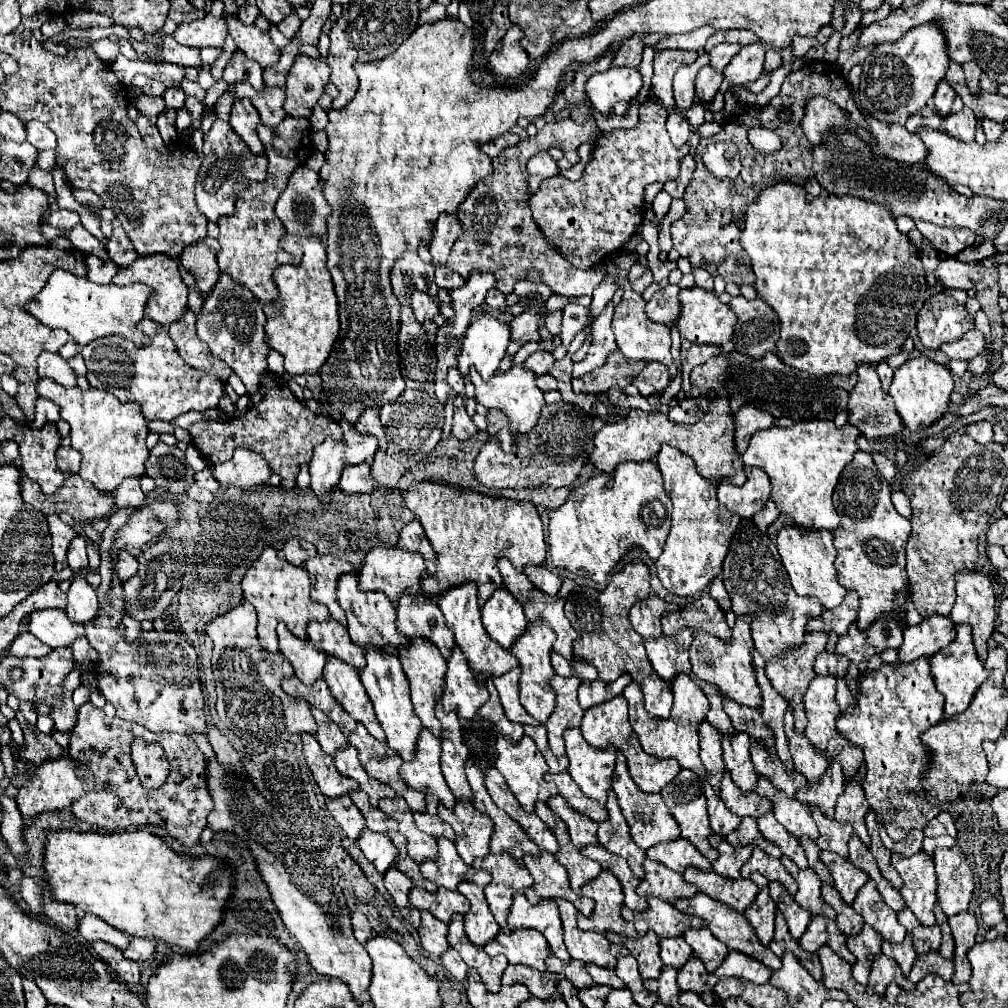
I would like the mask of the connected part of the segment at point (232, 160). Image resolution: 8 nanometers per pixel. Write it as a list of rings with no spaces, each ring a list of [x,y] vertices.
[[[214,120],[210,132],[204,136],[204,158],[196,178],[196,202],[200,212],[212,222],[216,222],[224,214],[232,214],[236,194],[248,188],[250,184],[248,178],[252,178],[252,174],[254,180],[266,178],[266,166],[268,166],[266,154],[260,156],[252,154],[246,142],[232,130],[230,122]]]

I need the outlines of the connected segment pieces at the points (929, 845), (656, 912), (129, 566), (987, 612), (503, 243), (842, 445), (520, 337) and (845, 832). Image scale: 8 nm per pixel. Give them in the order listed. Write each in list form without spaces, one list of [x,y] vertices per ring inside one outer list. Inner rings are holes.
[[[926,838],[924,840],[924,852],[928,852],[928,856],[934,856],[934,850],[940,846],[956,846],[954,838]]]
[[[648,900],[646,912],[632,912],[624,906],[622,918],[632,922],[640,936],[644,936],[648,930],[652,930],[660,938],[682,936],[688,928],[704,926],[704,920],[700,920],[696,916],[688,916],[688,914],[676,910],[672,904],[664,904],[662,900]]]
[[[122,550],[120,556],[118,556],[118,578],[126,582],[136,572],[138,572],[138,560],[130,552]]]
[[[980,572],[956,574],[956,602],[950,612],[952,622],[966,622],[972,626],[972,638],[978,658],[986,660],[988,638],[996,624],[996,596],[992,582]]]
[[[566,118],[562,122],[547,123],[543,129],[534,136],[520,140],[514,148],[506,148],[500,156],[492,158],[494,172],[484,182],[484,186],[474,186],[466,200],[458,206],[456,218],[462,224],[462,236],[452,246],[448,268],[462,276],[464,280],[470,278],[472,272],[490,272],[496,278],[494,288],[500,290],[504,296],[514,292],[514,284],[528,278],[528,270],[536,270],[540,276],[540,282],[550,286],[552,294],[574,298],[592,294],[594,288],[604,280],[606,276],[606,264],[598,264],[596,268],[580,270],[572,268],[564,256],[560,256],[550,242],[542,236],[536,222],[530,214],[530,190],[528,190],[528,170],[526,162],[536,152],[556,147],[560,150],[576,150],[580,144],[594,140],[596,124],[592,118],[588,118],[586,124],[576,124],[572,118]]]
[[[806,420],[788,428],[772,426],[752,436],[742,460],[746,466],[762,468],[768,474],[772,484],[770,500],[792,520],[794,526],[798,526],[802,532],[822,528],[834,530],[840,516],[832,506],[832,492],[840,472],[858,450],[856,438],[856,426],[846,424],[844,428],[836,428],[832,420]]]
[[[532,300],[528,310],[524,310],[520,316],[516,316],[510,324],[510,338],[514,342],[518,342],[520,346],[524,346],[526,342],[538,342],[540,340],[540,334],[538,334],[540,310],[536,304],[538,302]]]
[[[812,808],[812,818],[820,830],[820,838],[816,840],[818,848],[848,858],[848,842],[854,834],[852,828],[848,828],[848,824],[840,824],[838,820],[824,820],[816,808]]]

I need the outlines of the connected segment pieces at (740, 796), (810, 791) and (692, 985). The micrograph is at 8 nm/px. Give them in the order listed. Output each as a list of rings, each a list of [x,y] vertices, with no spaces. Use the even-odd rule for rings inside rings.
[[[728,776],[722,778],[722,788],[720,788],[720,798],[722,802],[736,814],[736,816],[750,816],[750,818],[760,818],[766,812],[772,810],[772,804],[764,800],[762,796],[756,796],[754,792],[740,792]]]
[[[830,764],[826,776],[822,776],[822,784],[810,784],[804,788],[804,792],[798,792],[796,798],[810,808],[820,808],[826,818],[834,818],[834,808],[840,792],[844,792],[844,776],[840,772],[840,764]]]
[[[692,956],[692,960],[688,964],[684,964],[684,968],[678,970],[678,988],[682,992],[696,992],[698,996],[702,996],[702,1000],[706,1004],[712,1004],[714,996],[706,984],[706,978],[708,978],[708,972],[706,972],[704,964],[700,964],[700,960],[696,960]]]

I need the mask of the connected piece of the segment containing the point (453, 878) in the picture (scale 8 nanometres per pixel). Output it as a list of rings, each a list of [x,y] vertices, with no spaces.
[[[448,838],[438,840],[438,852],[440,852],[438,860],[424,862],[420,866],[422,876],[426,880],[432,880],[434,884],[448,890],[456,890],[460,882],[474,882],[476,886],[484,888],[492,880],[488,872],[464,864],[464,860],[456,852],[454,842],[450,842]]]

